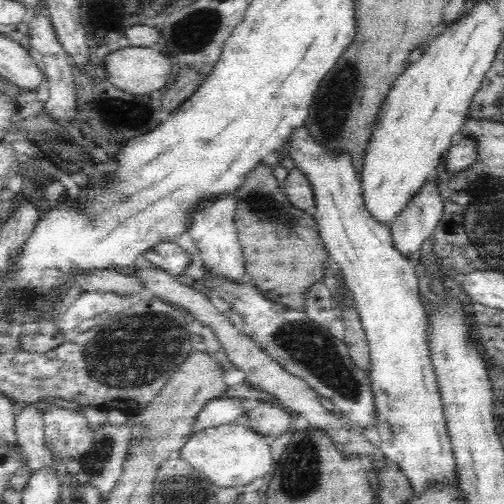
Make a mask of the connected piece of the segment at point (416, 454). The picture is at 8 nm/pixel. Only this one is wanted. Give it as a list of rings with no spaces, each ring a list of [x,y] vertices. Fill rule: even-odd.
[[[296,128],[284,154],[293,159],[311,184],[316,212],[312,216],[319,228],[328,263],[339,268],[345,287],[351,292],[362,328],[370,349],[369,381],[375,397],[377,428],[381,436],[381,451],[385,459],[398,465],[412,487],[413,493],[422,494],[428,484],[454,486],[457,465],[441,402],[439,384],[432,365],[428,341],[428,324],[418,292],[418,277],[410,259],[402,256],[393,245],[390,227],[374,220],[364,206],[359,176],[348,153],[332,153],[318,143],[308,128]]]

